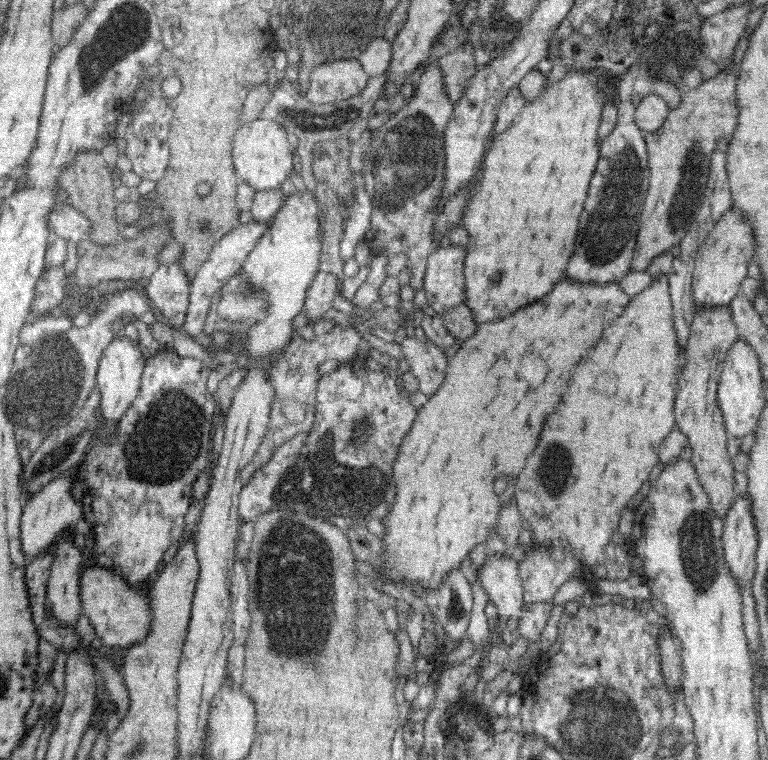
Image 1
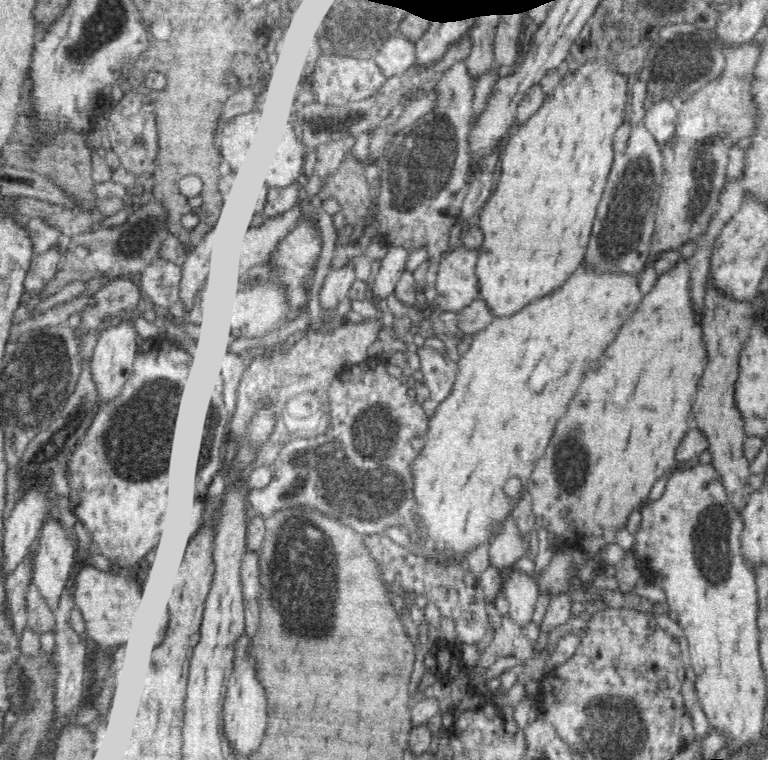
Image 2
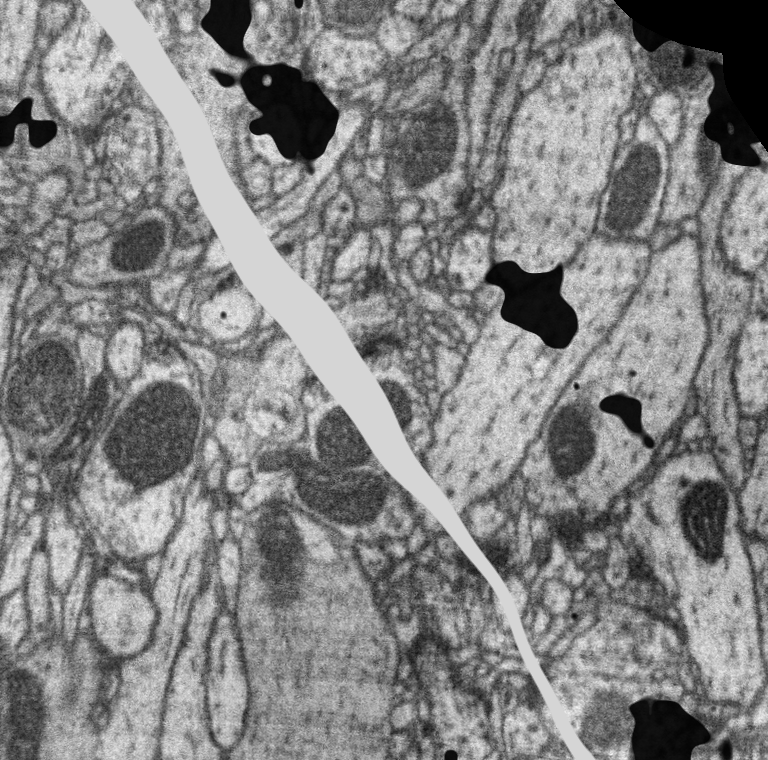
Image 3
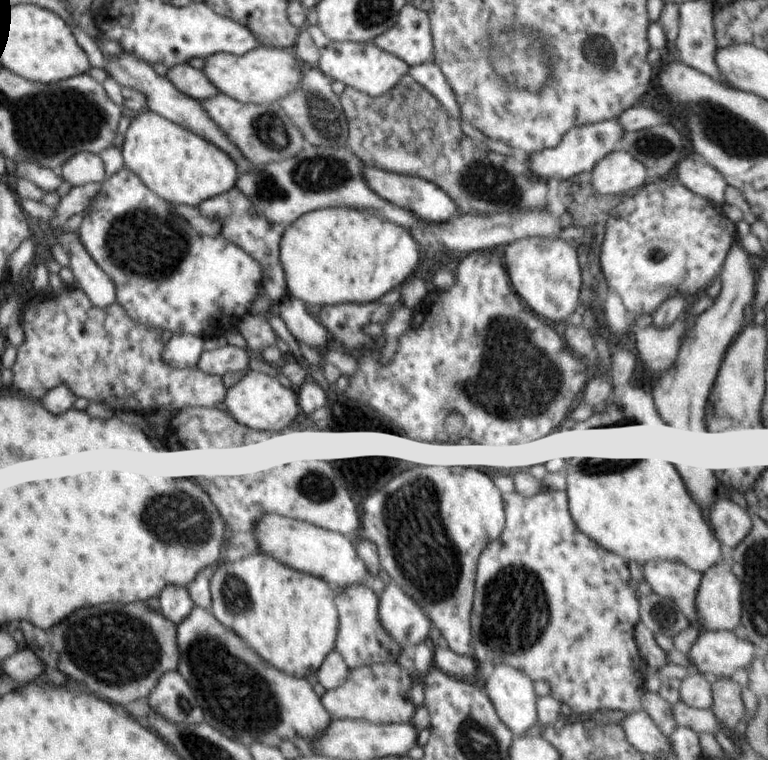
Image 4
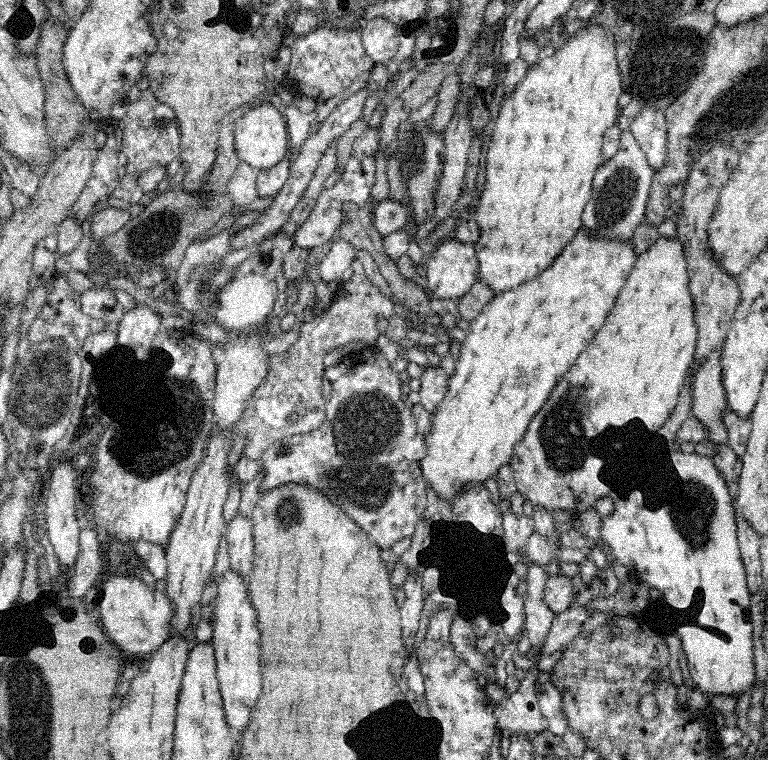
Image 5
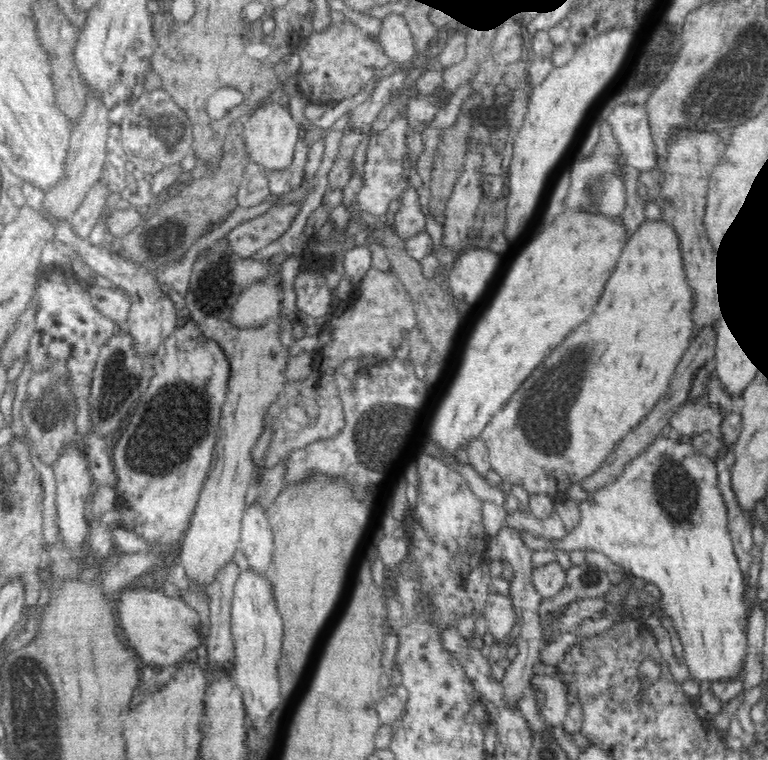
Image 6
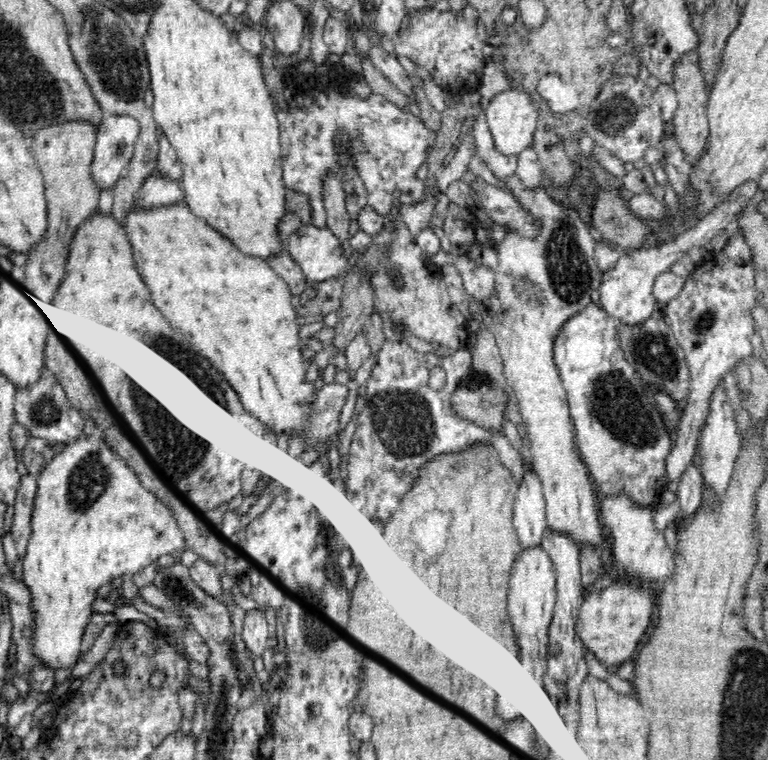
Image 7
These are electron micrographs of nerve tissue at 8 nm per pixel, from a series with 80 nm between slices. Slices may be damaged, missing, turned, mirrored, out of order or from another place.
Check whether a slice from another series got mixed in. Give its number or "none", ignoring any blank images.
4

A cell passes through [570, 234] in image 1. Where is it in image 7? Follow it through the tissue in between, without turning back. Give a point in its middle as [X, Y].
[209, 97]

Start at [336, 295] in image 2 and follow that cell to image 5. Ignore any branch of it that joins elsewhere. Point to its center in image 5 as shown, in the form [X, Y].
[342, 255]

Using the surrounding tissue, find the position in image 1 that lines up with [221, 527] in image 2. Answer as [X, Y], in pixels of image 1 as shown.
[210, 524]

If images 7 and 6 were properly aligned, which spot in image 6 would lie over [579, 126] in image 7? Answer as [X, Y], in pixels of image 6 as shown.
[201, 137]

